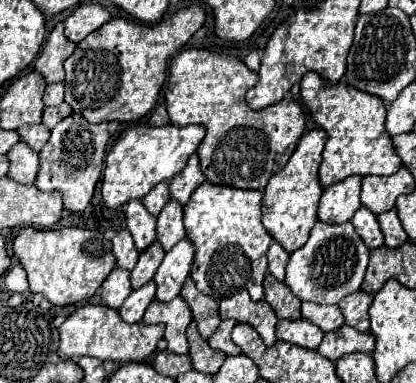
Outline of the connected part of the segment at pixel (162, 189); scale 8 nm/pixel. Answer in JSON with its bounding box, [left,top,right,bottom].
[143,182,169,216]

